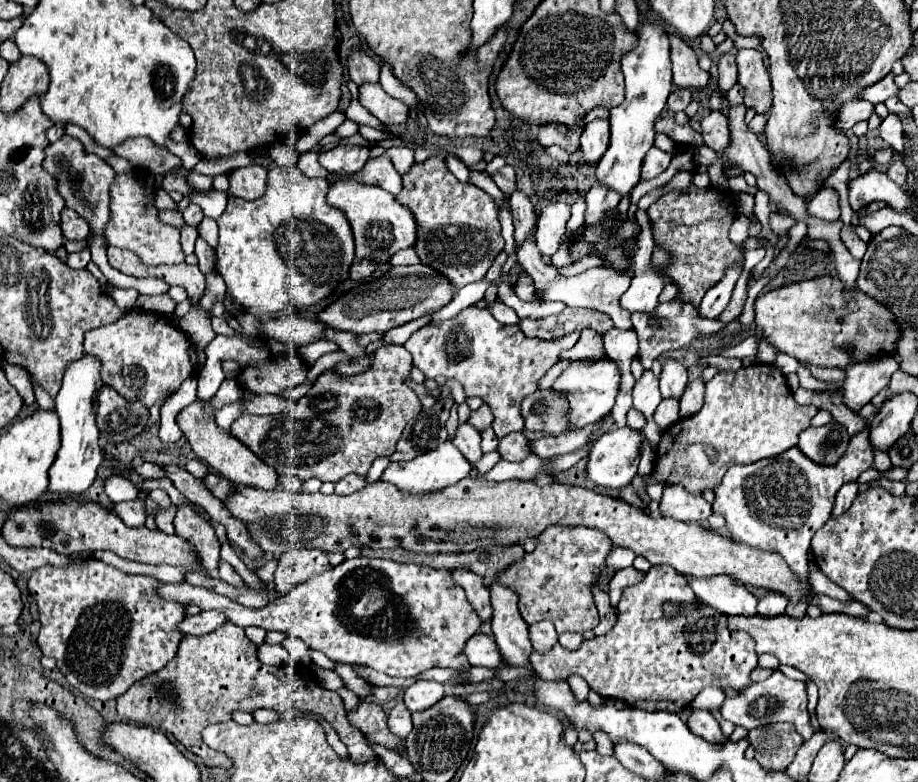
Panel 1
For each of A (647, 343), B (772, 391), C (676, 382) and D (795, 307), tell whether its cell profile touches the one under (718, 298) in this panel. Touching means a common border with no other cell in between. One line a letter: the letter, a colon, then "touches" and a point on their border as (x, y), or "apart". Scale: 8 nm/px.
A: touches (704, 317)
B: apart
C: apart
D: apart

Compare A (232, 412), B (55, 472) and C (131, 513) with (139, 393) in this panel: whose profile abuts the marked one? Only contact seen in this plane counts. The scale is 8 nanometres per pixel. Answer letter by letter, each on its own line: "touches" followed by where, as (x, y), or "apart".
A: apart
B: touches (101, 365)
C: apart

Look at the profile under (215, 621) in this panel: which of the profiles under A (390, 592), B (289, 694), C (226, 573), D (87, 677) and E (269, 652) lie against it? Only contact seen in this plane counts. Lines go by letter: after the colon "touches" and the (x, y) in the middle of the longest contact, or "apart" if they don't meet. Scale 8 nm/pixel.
A: touches (218, 611)
B: touches (207, 633)
C: apart
D: touches (180, 624)
E: apart

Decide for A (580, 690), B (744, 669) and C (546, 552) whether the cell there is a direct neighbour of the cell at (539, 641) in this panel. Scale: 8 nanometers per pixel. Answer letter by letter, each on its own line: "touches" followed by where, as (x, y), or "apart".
A: apart
B: touches (545, 652)
C: touches (546, 620)

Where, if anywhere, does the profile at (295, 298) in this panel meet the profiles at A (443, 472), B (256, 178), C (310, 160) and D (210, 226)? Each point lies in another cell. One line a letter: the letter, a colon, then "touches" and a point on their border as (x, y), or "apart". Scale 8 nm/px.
A: apart
B: touches (257, 197)
C: touches (310, 176)
D: touches (217, 234)

